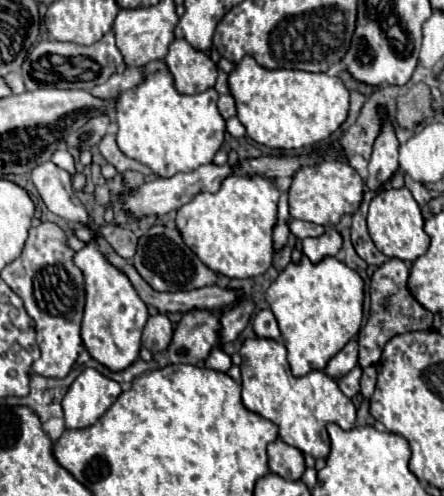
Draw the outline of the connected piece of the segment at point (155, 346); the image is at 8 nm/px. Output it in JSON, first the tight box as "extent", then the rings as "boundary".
{"extent":[143,314,173,354],"boundary":[[[165,314],[151,316],[143,328],[143,346],[153,354],[163,352],[169,346],[173,334],[173,326]]]}

